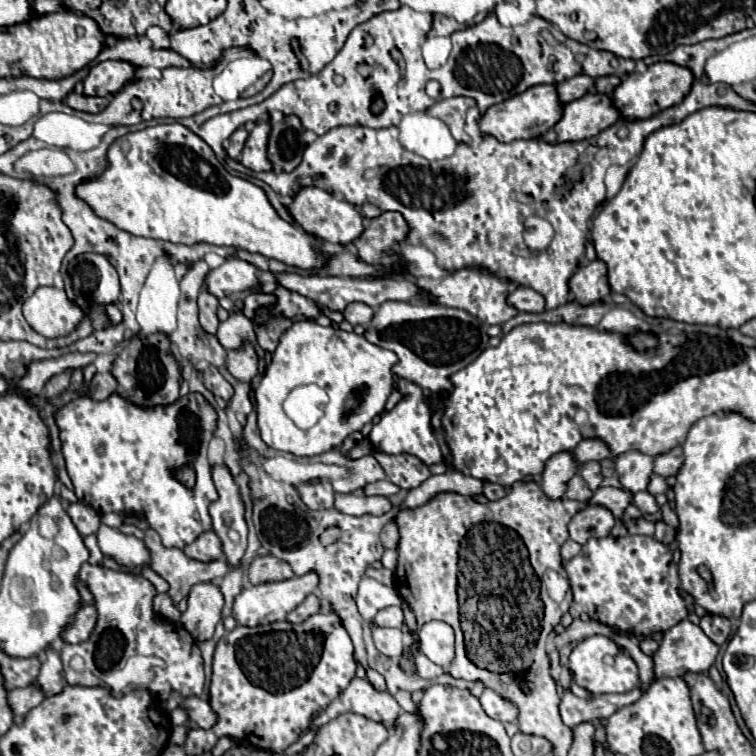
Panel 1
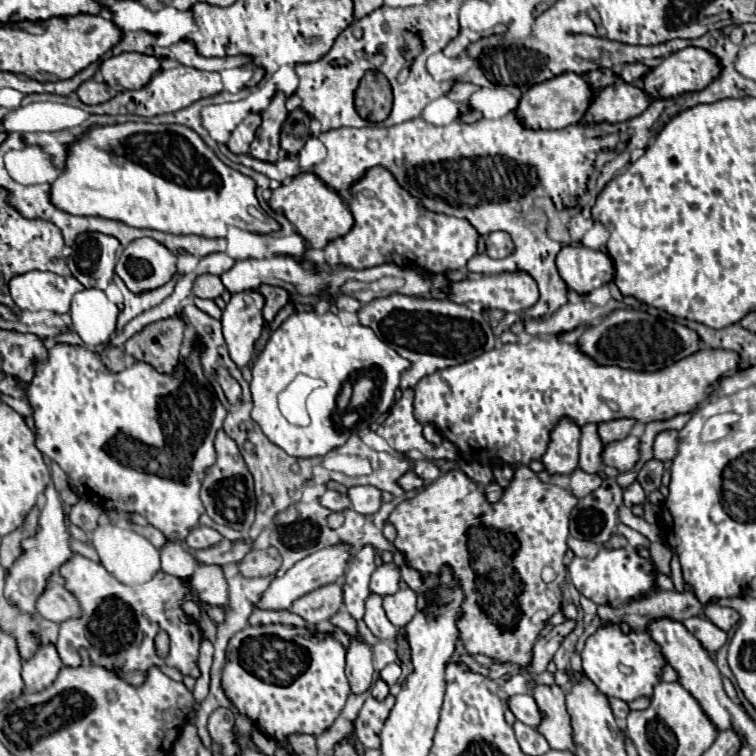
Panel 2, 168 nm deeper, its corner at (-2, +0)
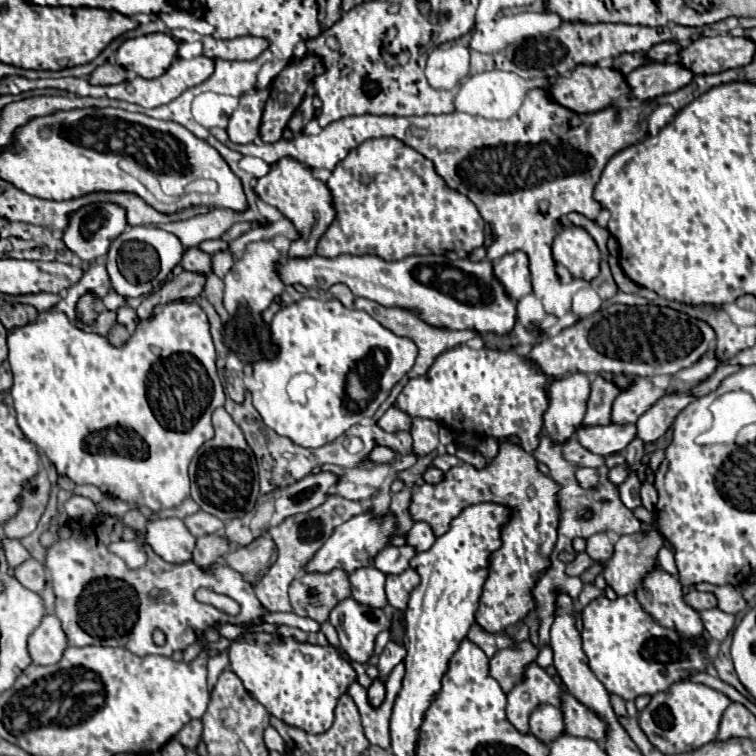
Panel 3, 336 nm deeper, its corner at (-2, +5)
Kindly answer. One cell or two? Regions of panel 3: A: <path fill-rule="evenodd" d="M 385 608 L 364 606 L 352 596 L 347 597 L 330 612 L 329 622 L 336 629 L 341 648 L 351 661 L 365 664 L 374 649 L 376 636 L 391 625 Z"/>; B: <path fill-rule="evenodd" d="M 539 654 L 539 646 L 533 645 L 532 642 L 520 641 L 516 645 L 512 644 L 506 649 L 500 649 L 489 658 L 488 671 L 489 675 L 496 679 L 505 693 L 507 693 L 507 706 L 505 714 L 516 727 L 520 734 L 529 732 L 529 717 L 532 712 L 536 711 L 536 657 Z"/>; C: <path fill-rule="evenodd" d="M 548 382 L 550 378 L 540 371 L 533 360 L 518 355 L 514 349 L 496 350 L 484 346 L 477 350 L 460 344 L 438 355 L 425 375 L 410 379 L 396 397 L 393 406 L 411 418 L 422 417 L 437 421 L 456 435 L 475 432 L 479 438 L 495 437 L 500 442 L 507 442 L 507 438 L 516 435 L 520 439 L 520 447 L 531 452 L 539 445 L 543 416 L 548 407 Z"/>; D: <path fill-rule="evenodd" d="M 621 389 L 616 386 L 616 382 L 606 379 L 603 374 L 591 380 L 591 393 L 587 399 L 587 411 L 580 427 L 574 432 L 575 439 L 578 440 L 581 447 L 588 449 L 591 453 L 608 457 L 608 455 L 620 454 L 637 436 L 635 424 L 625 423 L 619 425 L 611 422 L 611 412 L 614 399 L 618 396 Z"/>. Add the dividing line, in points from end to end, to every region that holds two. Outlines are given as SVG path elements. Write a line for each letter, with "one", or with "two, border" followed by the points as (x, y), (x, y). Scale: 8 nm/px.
A: one
B: two, border (534, 660), (523, 670), (521, 678), (507, 694)
C: one
D: two, border (611, 422), (602, 425), (582, 424)

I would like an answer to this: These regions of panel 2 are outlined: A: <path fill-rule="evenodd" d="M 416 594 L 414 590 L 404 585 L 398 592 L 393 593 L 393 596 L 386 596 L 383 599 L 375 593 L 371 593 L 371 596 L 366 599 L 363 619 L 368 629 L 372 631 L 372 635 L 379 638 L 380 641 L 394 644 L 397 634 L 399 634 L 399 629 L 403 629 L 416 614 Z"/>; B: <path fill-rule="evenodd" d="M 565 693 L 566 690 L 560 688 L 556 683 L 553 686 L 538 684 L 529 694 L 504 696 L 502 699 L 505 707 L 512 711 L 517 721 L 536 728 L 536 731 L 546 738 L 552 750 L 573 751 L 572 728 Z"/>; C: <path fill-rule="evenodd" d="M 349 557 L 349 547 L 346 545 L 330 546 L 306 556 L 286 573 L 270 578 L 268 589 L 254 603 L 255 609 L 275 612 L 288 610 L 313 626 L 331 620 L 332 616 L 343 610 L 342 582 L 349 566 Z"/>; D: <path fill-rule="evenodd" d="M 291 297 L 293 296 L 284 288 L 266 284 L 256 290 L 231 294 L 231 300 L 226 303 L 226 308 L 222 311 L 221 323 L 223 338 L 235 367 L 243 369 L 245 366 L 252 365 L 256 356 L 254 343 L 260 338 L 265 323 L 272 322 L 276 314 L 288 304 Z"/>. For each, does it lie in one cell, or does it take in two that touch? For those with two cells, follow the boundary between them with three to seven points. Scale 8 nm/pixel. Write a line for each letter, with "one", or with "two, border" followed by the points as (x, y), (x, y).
A: two, border (383, 599), (383, 612), (398, 629)
B: two, border (530, 693), (531, 698), (541, 713), (541, 718), (536, 727)
C: two, border (341, 584), (338, 582), (326, 583), (312, 589), (298, 598), (289, 607), (289, 610)
D: two, border (254, 290), (263, 298), (261, 314), (265, 322)

